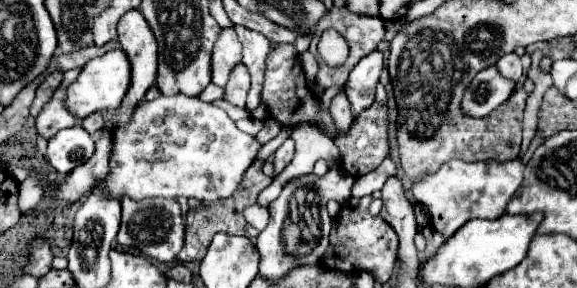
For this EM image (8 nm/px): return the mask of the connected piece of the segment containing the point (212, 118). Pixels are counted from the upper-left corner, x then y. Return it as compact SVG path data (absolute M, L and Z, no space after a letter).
M160 95L154 101L142 101L136 105L130 121L112 129L112 153L110 153L110 171L104 179L96 179L94 191L102 191L110 199L122 199L128 195L134 201L146 197L164 197L164 199L200 199L200 201L224 201L228 199L238 185L246 169L258 155L258 141L240 131L236 123L226 115L224 109L202 101L200 97L188 95Z

